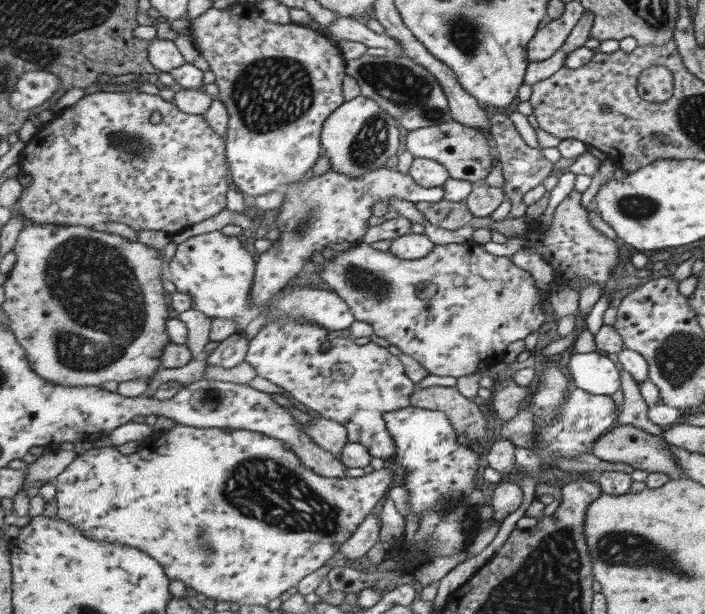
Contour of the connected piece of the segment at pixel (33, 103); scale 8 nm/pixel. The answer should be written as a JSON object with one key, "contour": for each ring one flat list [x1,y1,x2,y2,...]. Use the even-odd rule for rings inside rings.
{"contour":[[27,72,21,75,11,104,18,111,33,111,38,106,53,102,59,95,59,80,49,72]]}

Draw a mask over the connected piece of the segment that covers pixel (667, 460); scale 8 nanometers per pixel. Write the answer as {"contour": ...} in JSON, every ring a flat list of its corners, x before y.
{"contour":[[619,425,615,426,609,433,603,434,597,442,594,442,591,454,599,460,611,462,624,462,630,464,634,469,644,470,647,473,664,472,668,480,683,478,680,466,675,462,674,454,670,453,668,444,659,435,651,435,636,426]]}

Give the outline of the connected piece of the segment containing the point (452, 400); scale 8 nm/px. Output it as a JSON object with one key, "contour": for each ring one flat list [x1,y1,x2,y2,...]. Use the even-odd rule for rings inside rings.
{"contour":[[456,386,416,388,411,399,413,406,440,410,447,414,455,430,464,440,491,436,484,408,461,394]]}

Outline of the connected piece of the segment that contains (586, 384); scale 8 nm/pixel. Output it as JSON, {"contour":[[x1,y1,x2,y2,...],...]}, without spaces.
{"contour":[[601,352,574,353,567,362,569,378,576,389,594,395,613,394,619,390,619,374,611,360,601,356]]}

